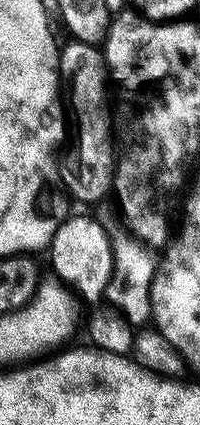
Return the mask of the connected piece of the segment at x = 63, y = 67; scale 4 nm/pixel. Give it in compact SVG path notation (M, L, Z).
M73 39L67 42L67 45L61 46L58 55L58 75L64 82L65 92L66 89L70 92L70 105L78 120L78 161L82 170L78 173L78 186L74 193L82 201L98 201L111 190L114 162L113 154L110 155L110 133L106 121L108 74L103 54L95 46Z

